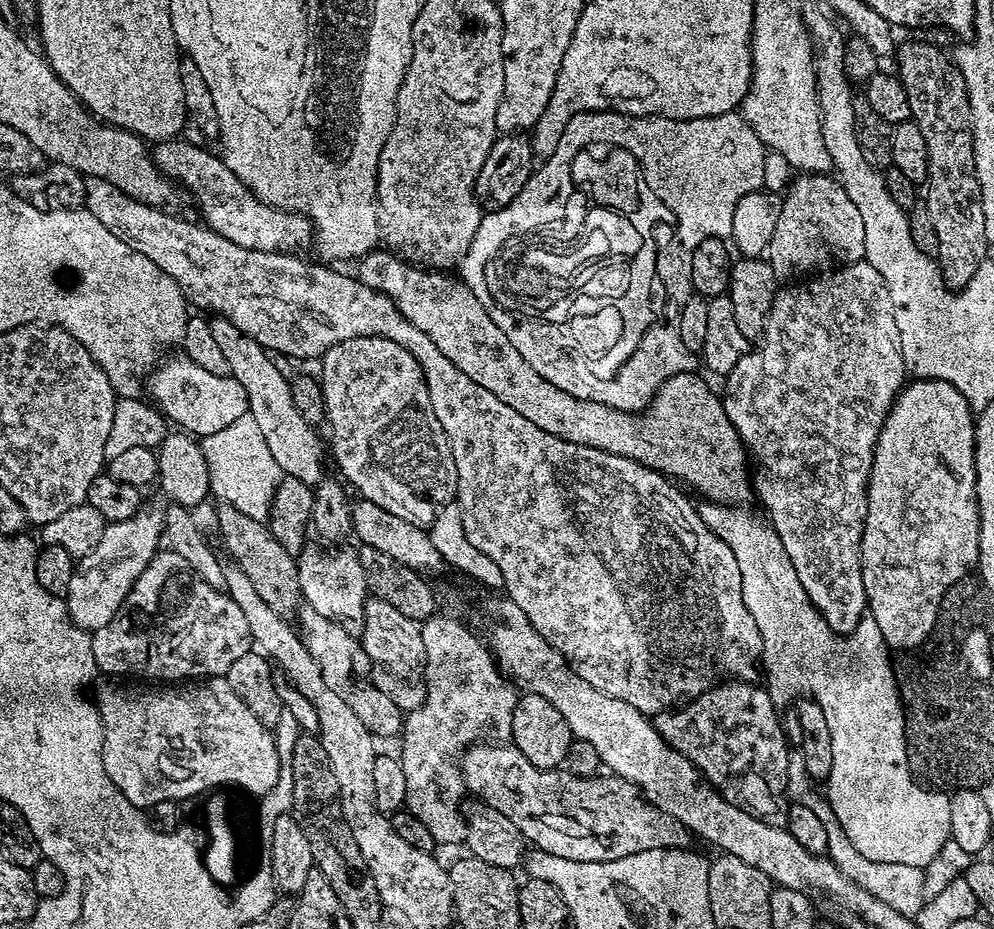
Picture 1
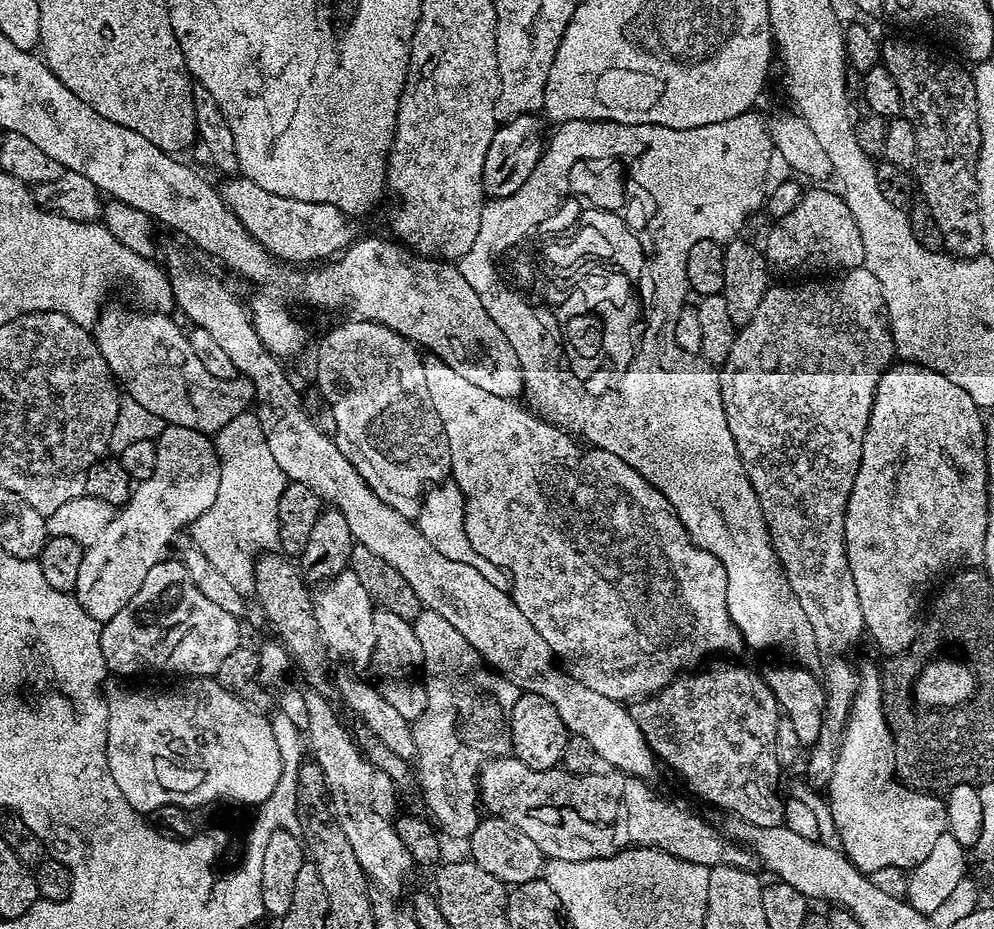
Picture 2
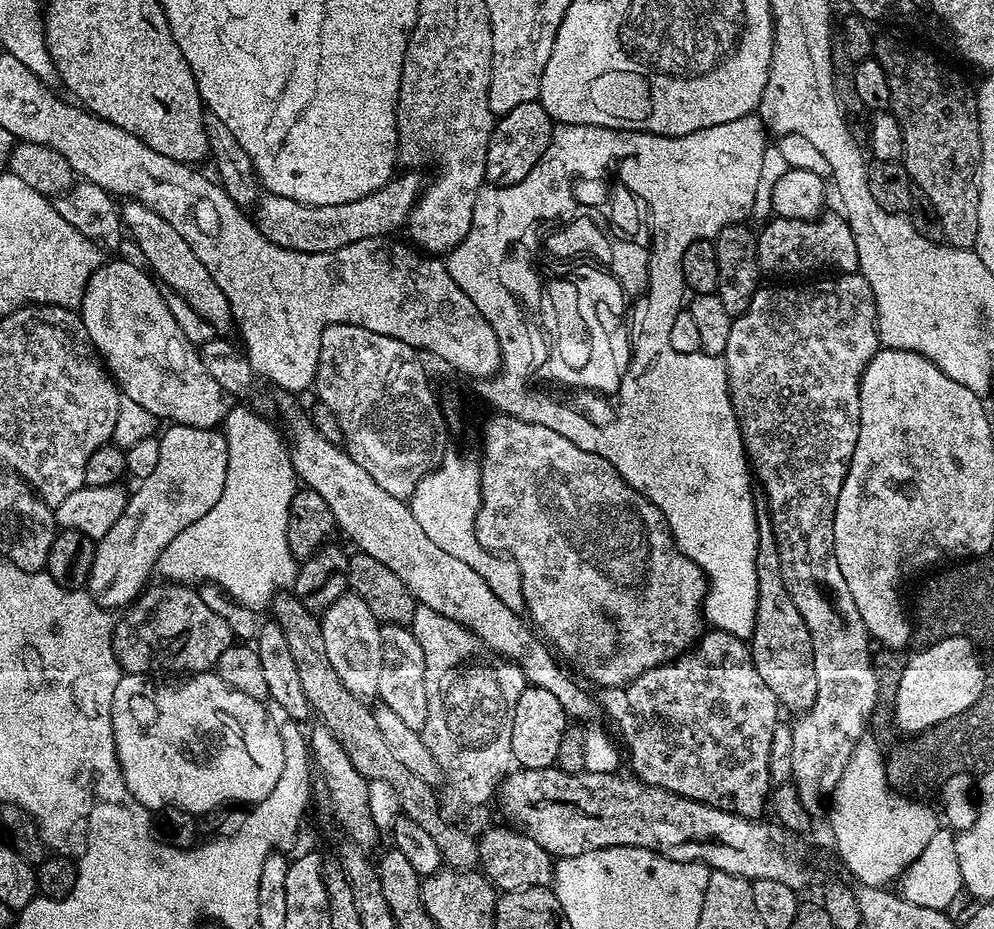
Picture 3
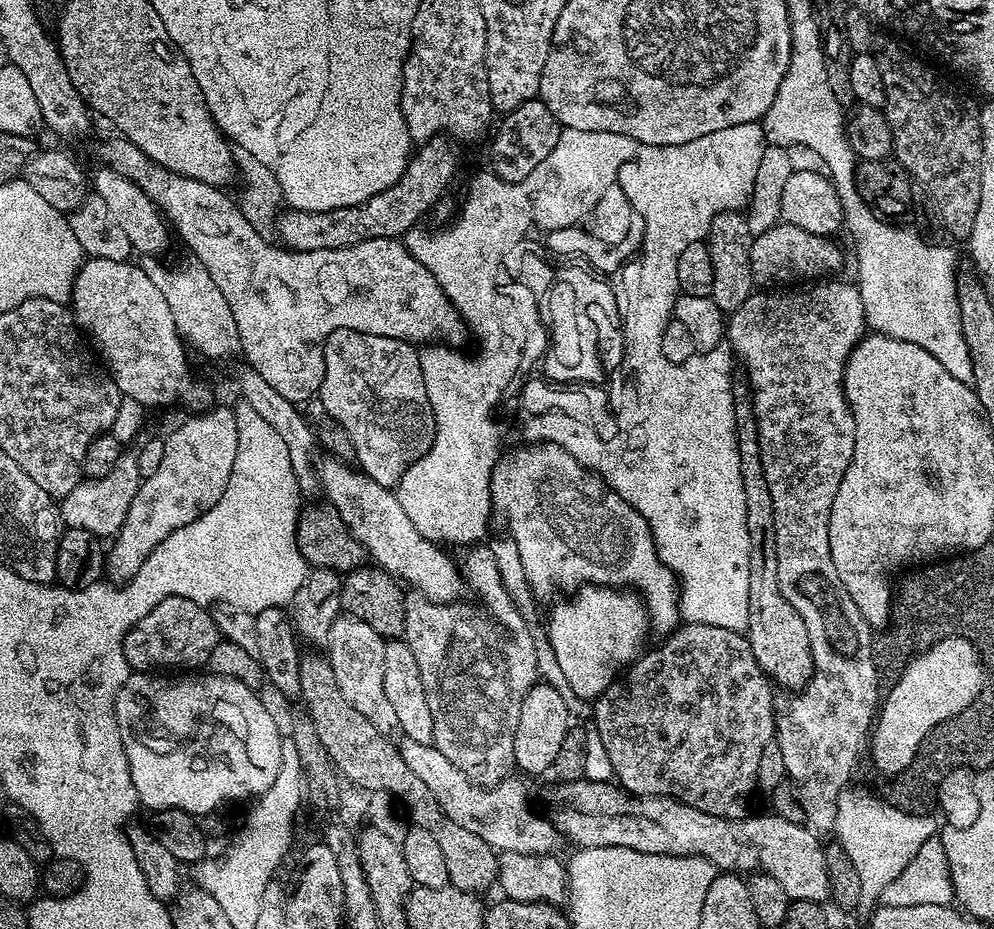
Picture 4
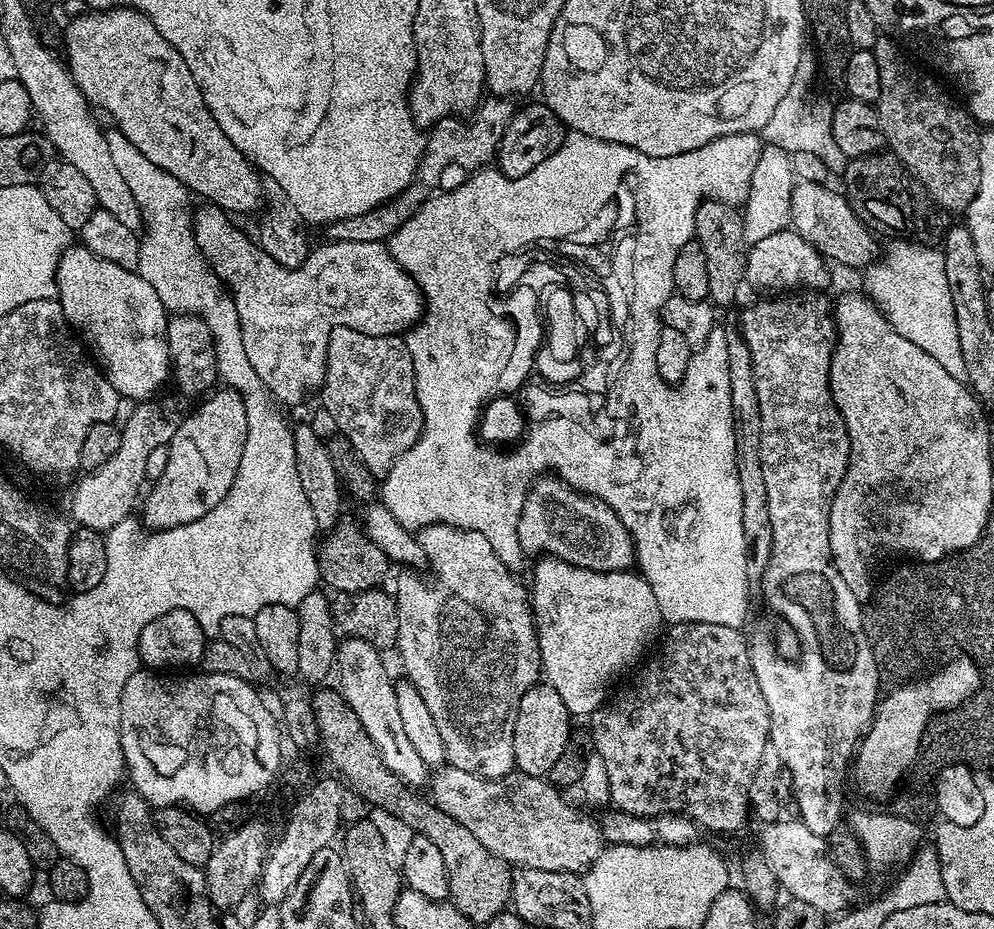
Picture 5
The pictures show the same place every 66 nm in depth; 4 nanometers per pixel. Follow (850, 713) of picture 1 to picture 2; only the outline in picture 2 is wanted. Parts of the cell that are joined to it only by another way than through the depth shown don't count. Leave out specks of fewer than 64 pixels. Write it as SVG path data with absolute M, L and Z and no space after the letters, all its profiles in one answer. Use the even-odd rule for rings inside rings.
M692 355L690 384L684 382L684 374L684 368L674 368L674 372L667 372L661 368L638 368L638 364L634 364L632 372L624 376L618 392L602 398L576 396L574 402L572 394L564 392L562 400L558 394L554 394L556 406L549 406L547 411L559 427L575 434L581 441L586 442L588 434L587 443L591 447L601 448L622 458L622 462L638 470L672 503L692 541L722 562L728 579L728 613L751 647L753 644L756 648L772 648L777 644L796 656L808 656L816 648L816 639L806 618L806 610L802 610L798 598L792 593L792 588L784 577L776 548L772 545L772 533L769 532L766 518L762 514L762 506L750 486L750 478L746 478L746 470L734 446L726 410L722 406L720 373L703 359ZM867 688L861 693L856 704L856 713L852 715L851 727L845 736L843 755L840 755L838 769L832 771L828 781L829 792L826 799L831 806L834 824L841 836L841 849L851 860L852 865L866 874L871 874L883 867L898 867L912 870L930 853L938 836L946 831L946 810L942 804L927 799L924 791L897 788L892 781L892 750L888 731L881 720L879 699L874 689Z

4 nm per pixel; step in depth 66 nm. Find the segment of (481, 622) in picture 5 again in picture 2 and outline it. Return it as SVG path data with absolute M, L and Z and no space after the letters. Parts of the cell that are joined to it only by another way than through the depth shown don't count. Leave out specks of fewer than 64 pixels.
M421 611L414 625L422 642L422 681L426 690L424 713L412 724L416 747L414 780L418 788L420 784L435 827L447 839L449 836L464 842L474 834L482 818L478 807L480 769L495 756L509 755L510 714L521 691L505 676L489 668L478 650L474 650L442 614Z

